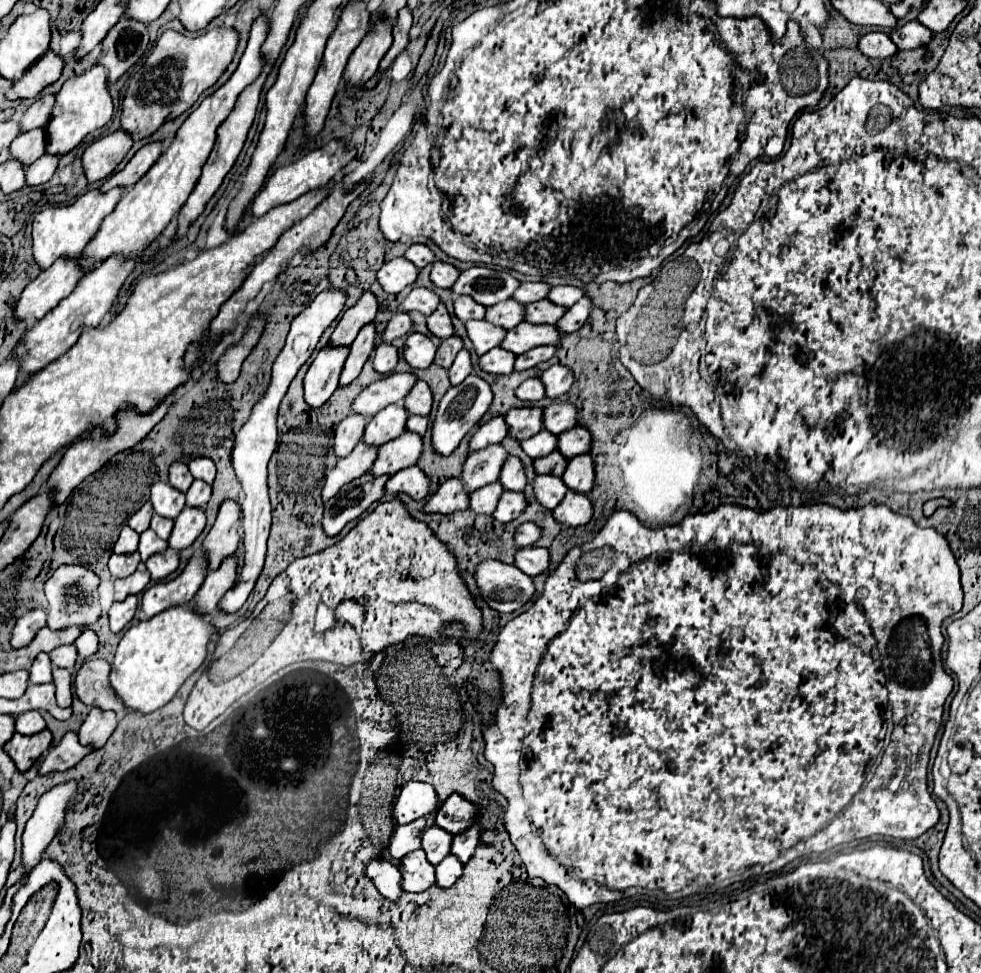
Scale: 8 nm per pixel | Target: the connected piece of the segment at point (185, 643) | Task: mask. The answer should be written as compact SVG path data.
M192 603L174 605L148 621L136 621L118 643L112 661L110 683L128 709L150 713L166 705L182 683L206 661L208 643L216 631L210 615L194 609Z

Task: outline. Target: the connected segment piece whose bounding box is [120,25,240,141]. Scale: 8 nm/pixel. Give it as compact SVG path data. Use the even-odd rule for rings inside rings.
M214 27L196 39L188 39L178 31L164 31L156 41L154 51L148 55L146 63L132 75L124 103L120 127L128 131L134 141L152 135L164 121L178 117L186 109L190 109L202 91L212 87L224 69L230 65L236 47L240 41L240 33L234 27Z

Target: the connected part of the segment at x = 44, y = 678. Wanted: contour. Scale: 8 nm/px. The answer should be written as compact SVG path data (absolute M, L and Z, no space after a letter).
M40 653L30 669L30 683L52 683L52 661L48 653Z

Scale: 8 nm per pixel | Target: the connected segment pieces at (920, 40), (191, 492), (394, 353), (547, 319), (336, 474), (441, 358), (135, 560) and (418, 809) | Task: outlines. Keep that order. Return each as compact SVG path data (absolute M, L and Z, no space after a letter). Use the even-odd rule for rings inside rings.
M910 21L890 33L890 39L896 43L898 49L924 47L924 45L928 45L928 41L932 41L932 37L934 37L934 33L930 29L926 29L920 21Z
M194 481L190 485L190 489L186 491L186 505L190 505L190 507L204 507L210 501L210 493L212 493L212 487L208 483Z
M380 343L380 345L374 349L374 357L372 357L374 369L376 369L378 373L382 373L382 375L392 373L392 369L394 369L396 363L398 363L398 359L400 359L400 351L398 351L392 343Z
M542 299L542 301L536 301L536 303L528 305L528 317L526 317L526 321L556 325L564 313L566 313L564 305L552 305L552 301Z
M360 441L354 447L354 451L348 457L338 459L338 465L328 473L326 485L324 485L324 491L322 491L322 499L328 501L330 497L334 497L342 489L342 485L346 485L346 483L362 477L364 473L368 473L372 469L376 457L378 457L378 447Z
M452 335L452 337L444 339L442 345L440 345L438 351L436 351L436 359L434 359L434 363L436 363L436 365L442 365L442 367L448 369L448 367L452 365L452 361L454 361L456 353L458 353L462 347L464 347L464 341L462 341L458 335Z
M112 553L110 561L108 561L108 569L110 569L114 579L122 579L122 577L128 577L136 569L138 563L140 563L140 555L138 553L128 553L128 555Z
M408 783L402 787L402 793L396 801L394 817L400 825L412 823L414 819L426 817L428 813L436 813L442 801L430 783Z

